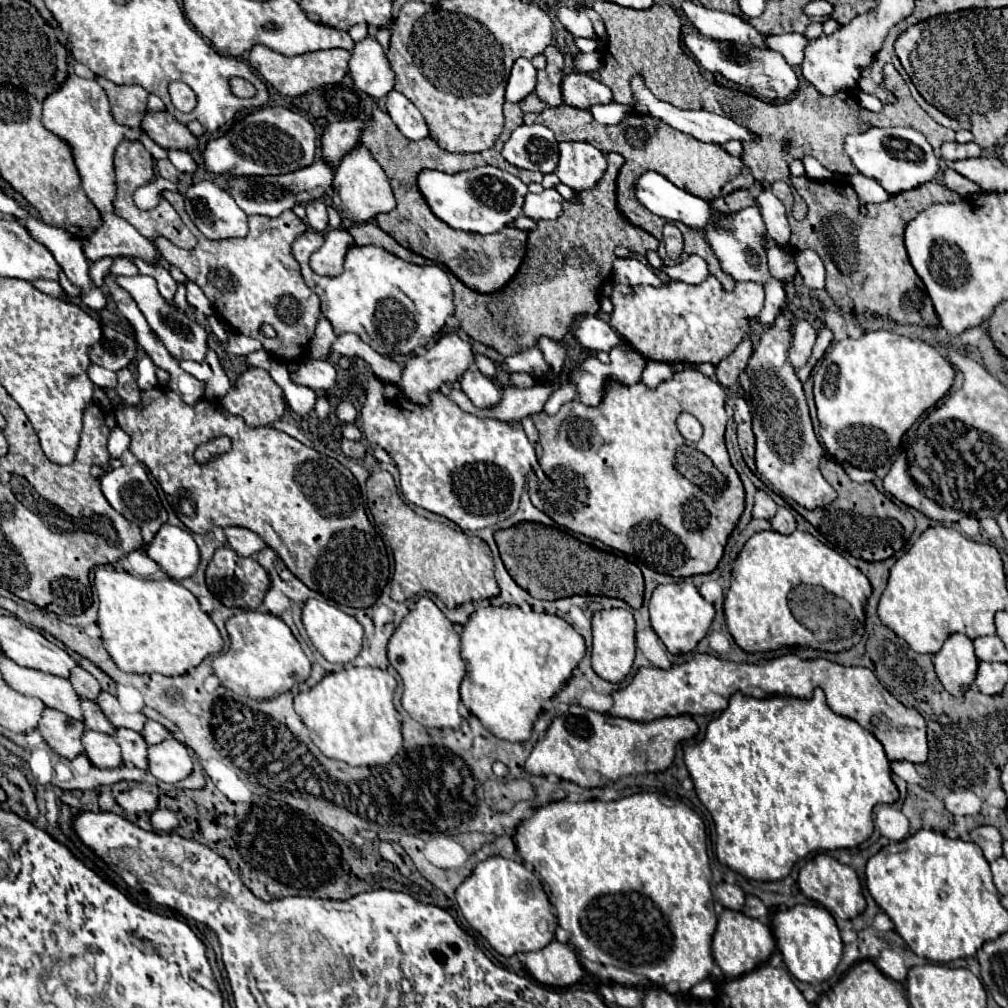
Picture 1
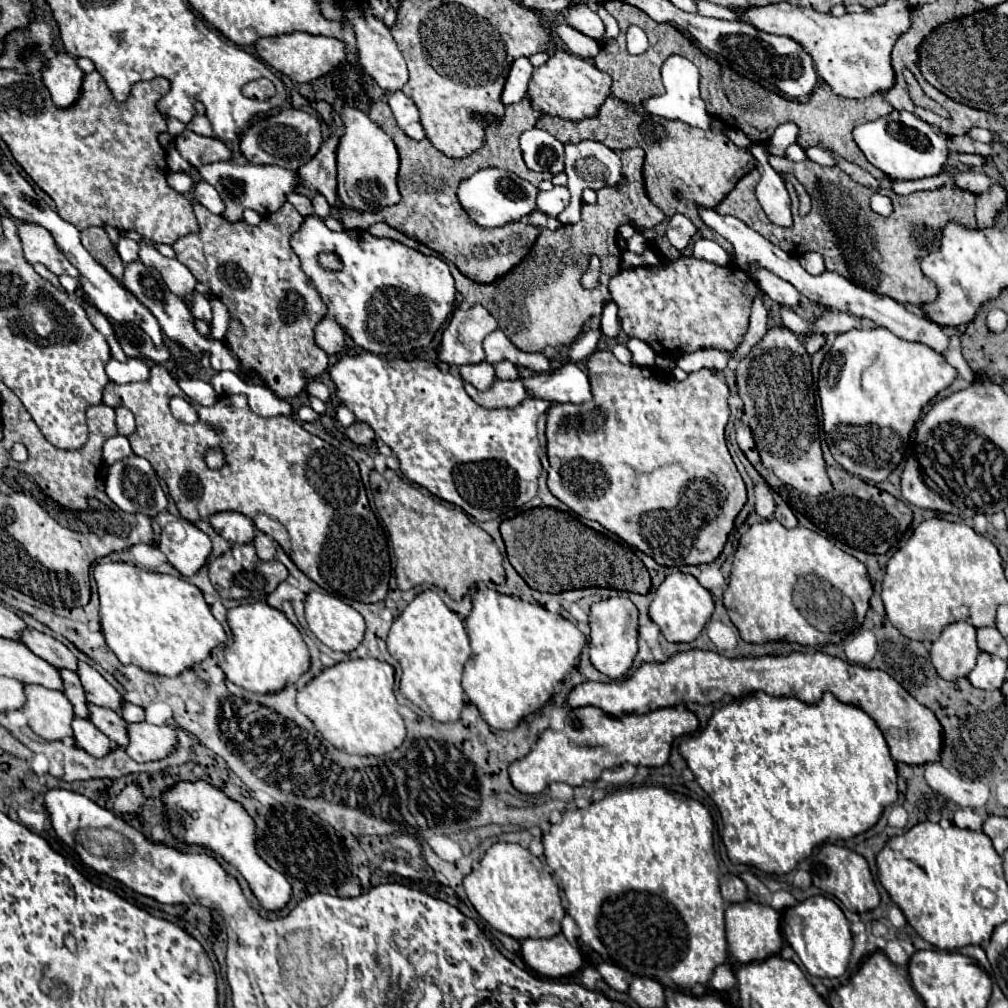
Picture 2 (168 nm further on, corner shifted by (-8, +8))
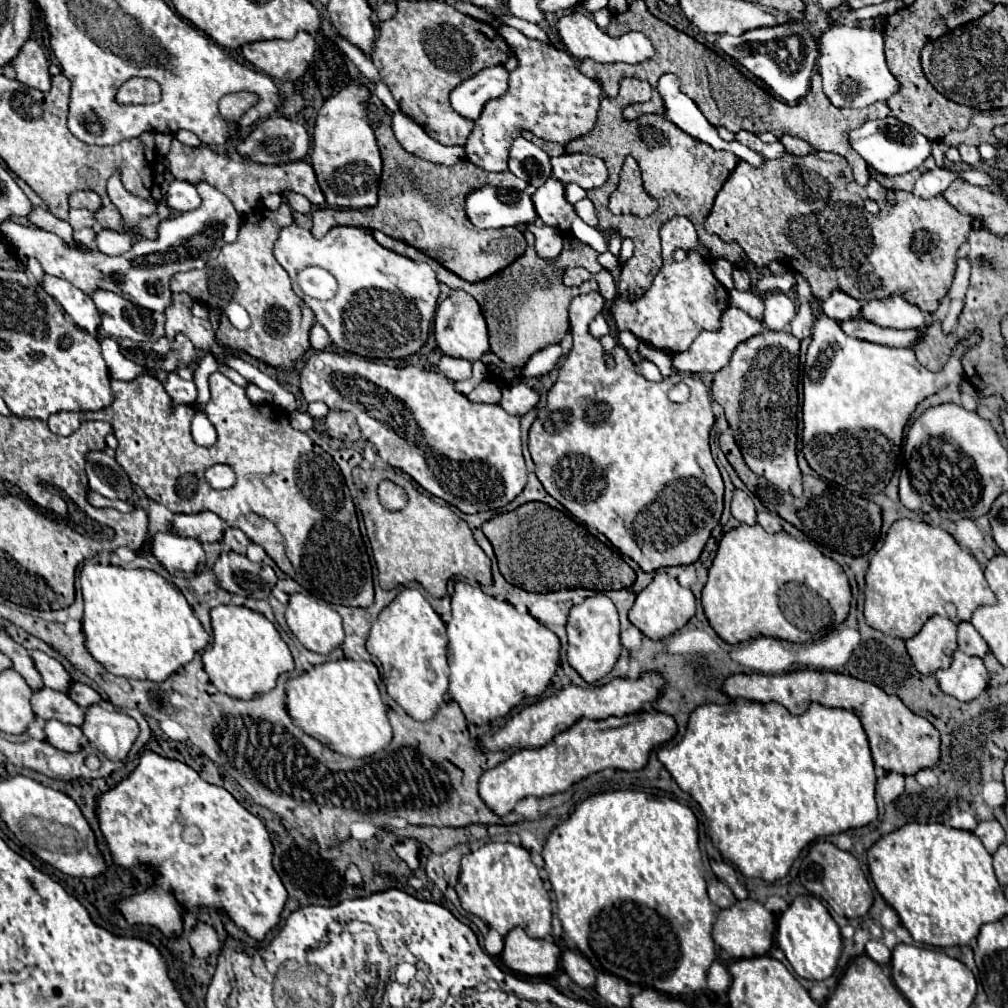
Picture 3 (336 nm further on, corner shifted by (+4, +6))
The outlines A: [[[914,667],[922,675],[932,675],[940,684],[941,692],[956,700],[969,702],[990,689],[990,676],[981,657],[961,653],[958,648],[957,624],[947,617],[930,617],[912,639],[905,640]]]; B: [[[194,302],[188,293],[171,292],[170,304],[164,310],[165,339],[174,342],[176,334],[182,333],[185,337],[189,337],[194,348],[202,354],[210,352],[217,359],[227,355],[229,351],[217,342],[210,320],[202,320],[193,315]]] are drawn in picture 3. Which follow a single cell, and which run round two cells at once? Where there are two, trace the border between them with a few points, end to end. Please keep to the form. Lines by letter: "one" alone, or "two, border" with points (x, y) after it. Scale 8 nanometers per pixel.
A: two, border (958, 650), (953, 653), (951, 663), (947, 668), (937, 670), (932, 675)
B: one

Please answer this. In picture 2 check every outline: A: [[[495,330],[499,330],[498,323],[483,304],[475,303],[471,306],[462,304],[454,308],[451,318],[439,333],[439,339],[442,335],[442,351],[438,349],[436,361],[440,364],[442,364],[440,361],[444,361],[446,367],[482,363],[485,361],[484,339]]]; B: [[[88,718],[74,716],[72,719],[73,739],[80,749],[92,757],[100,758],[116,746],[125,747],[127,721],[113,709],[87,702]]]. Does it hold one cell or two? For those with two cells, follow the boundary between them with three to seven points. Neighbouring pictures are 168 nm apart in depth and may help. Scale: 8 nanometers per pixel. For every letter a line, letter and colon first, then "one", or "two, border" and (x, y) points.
A: one
B: two, border (86, 718), (101, 731), (115, 746)

